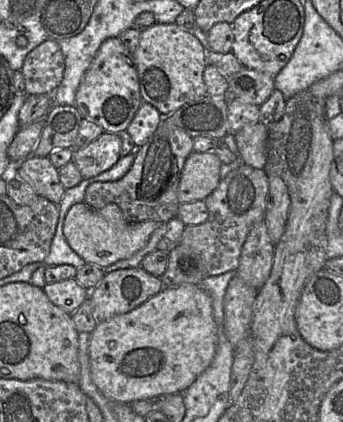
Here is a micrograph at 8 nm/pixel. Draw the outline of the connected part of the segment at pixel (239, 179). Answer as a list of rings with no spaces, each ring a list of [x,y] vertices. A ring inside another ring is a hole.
[[[241,164],[221,178],[216,189],[204,199],[209,213],[207,221],[185,226],[177,244],[188,246],[201,255],[208,276],[236,271],[249,231],[256,223],[264,220],[268,189],[268,175],[264,169]]]

